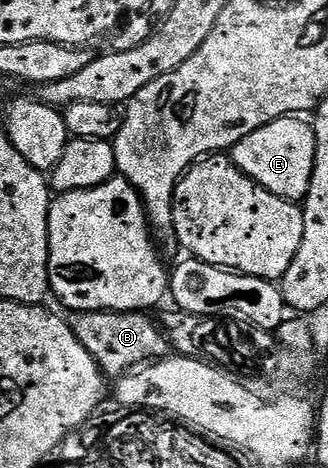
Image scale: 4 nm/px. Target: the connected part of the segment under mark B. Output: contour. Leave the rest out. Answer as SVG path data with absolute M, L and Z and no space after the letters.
M75 311L68 316L67 322L79 345L95 357L102 372L109 377L120 377L170 354L168 339L160 326L147 316L145 311Z

